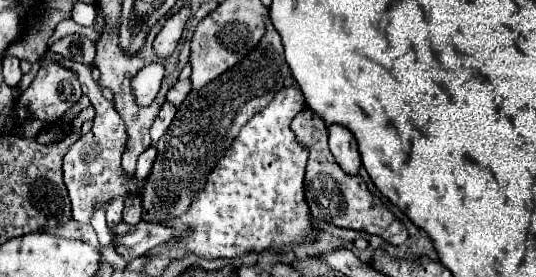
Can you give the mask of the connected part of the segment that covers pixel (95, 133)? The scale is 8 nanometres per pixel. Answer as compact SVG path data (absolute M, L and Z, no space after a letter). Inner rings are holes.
M47 52L47 56L57 60L57 62L61 62L67 68L71 68L73 72L77 72L81 88L83 88L83 94L91 100L91 106L95 108L93 128L87 134L83 134L69 148L69 152L63 158L63 174L65 174L65 186L67 186L69 198L71 198L73 220L89 222L95 206L99 206L101 202L109 204L113 198L127 198L127 196L135 196L135 192L137 192L135 180L133 178L125 178L123 176L123 168L121 168L121 156L123 156L125 144L127 144L127 130L125 130L125 124L123 124L121 116L113 108L113 102L103 98L99 84L91 78L91 66L65 60L65 58L61 58L61 56L53 54L53 52Z

